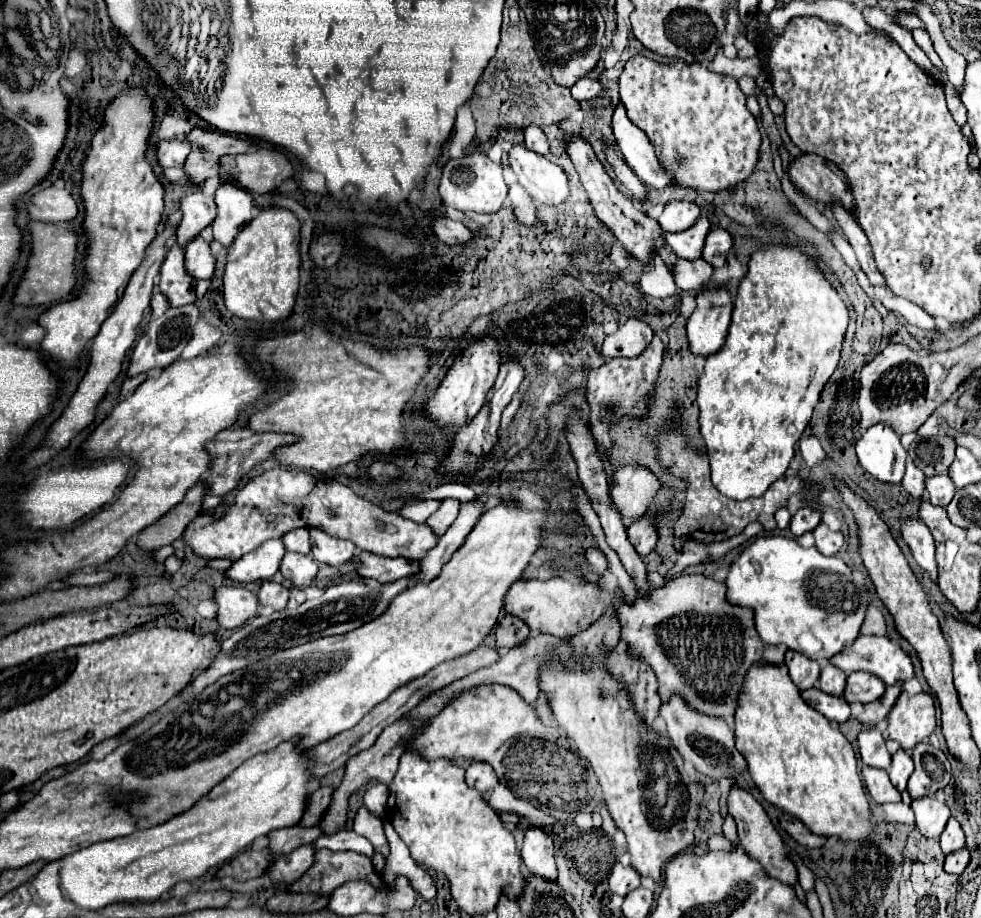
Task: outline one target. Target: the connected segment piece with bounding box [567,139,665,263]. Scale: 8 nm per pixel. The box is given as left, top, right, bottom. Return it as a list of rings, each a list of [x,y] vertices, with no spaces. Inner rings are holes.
[[[575,139],[575,141],[569,141],[567,143],[567,153],[575,165],[575,171],[579,173],[579,179],[589,195],[589,203],[595,211],[595,217],[605,223],[609,227],[609,231],[615,235],[615,239],[629,251],[629,255],[633,255],[637,261],[641,263],[649,263],[651,261],[651,255],[657,247],[665,245],[663,241],[663,231],[661,227],[657,225],[657,221],[649,219],[645,213],[641,213],[631,199],[627,199],[625,195],[621,195],[617,191],[617,187],[613,185],[611,177],[607,175],[605,167],[601,165],[601,161],[597,159],[595,151],[591,149],[589,143],[585,143],[585,139]]]

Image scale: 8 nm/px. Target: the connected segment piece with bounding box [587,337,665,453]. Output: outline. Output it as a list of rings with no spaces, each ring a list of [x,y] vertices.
[[[653,337],[653,343],[649,345],[647,351],[643,351],[641,355],[633,357],[633,359],[611,359],[605,365],[601,365],[599,369],[591,369],[589,371],[589,381],[587,381],[587,395],[589,395],[589,419],[593,423],[593,435],[595,439],[607,449],[611,449],[611,439],[609,439],[609,429],[611,425],[601,423],[599,421],[599,409],[601,405],[613,405],[613,411],[617,417],[623,415],[645,415],[647,413],[647,397],[653,389],[653,379],[659,373],[661,367],[661,359],[663,359],[663,351],[665,345],[659,337]]]

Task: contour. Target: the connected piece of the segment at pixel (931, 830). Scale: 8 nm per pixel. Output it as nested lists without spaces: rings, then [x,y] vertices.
[[[923,797],[923,799],[915,799],[911,807],[915,811],[917,829],[925,837],[939,837],[939,833],[943,833],[947,819],[951,817],[951,811],[943,801],[933,797]]]

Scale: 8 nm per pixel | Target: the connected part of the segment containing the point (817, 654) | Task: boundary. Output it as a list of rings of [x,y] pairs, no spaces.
[[[781,535],[757,537],[747,545],[733,561],[725,585],[729,603],[755,609],[755,625],[765,643],[783,643],[815,661],[829,661],[859,637],[869,605],[869,593],[861,593],[859,589],[855,589],[855,593],[847,591],[847,587],[853,587],[853,571],[839,557],[825,557],[815,547],[801,547],[795,539]]]

